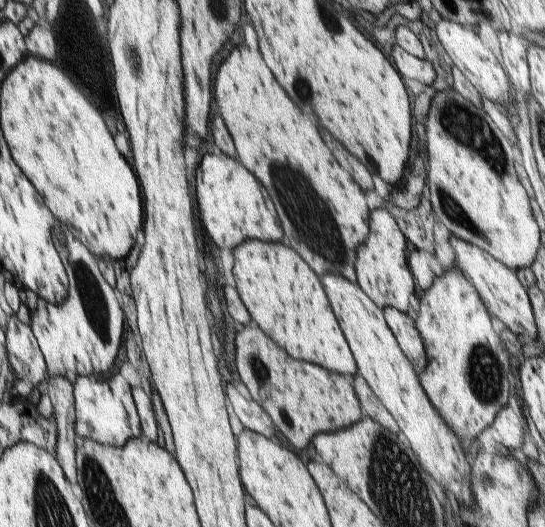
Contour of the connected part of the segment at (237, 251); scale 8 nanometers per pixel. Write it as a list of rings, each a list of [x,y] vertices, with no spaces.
[[[253,239],[233,249],[232,256],[235,288],[255,326],[265,330],[291,358],[324,367],[348,379],[357,374],[354,358],[318,275],[292,247]]]

